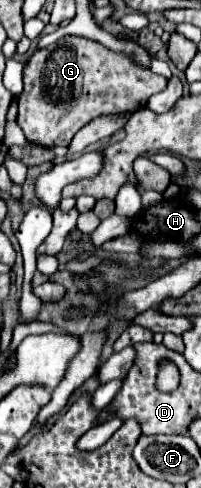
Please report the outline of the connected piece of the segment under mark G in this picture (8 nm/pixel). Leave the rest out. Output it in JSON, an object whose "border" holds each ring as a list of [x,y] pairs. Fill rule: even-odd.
{"border":[[[64,36],[56,44],[50,44],[42,50],[36,50],[24,68],[24,90],[18,100],[18,126],[22,128],[28,142],[54,148],[68,146],[74,134],[86,126],[90,120],[102,114],[114,112],[134,112],[144,108],[152,94],[158,94],[166,88],[168,78],[154,74],[152,70],[136,64],[128,54],[112,52],[100,42],[80,38],[80,36]]]}

